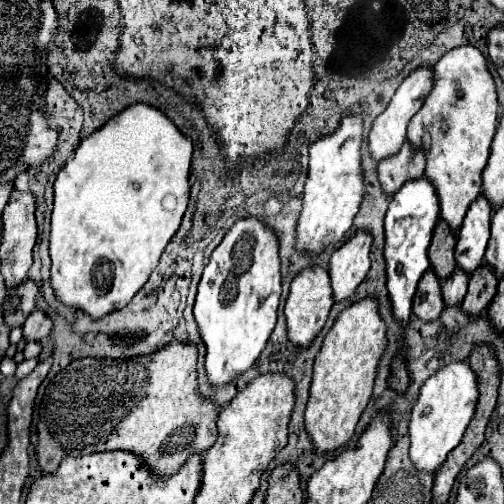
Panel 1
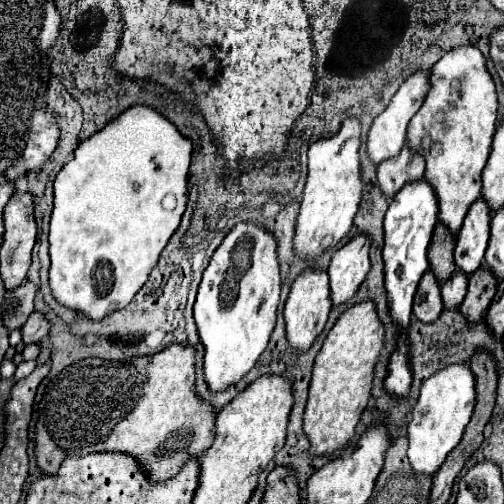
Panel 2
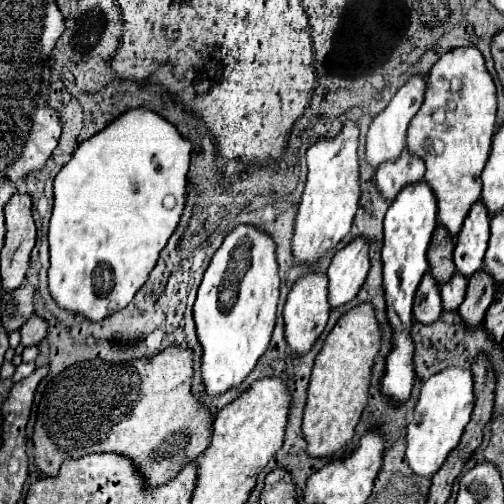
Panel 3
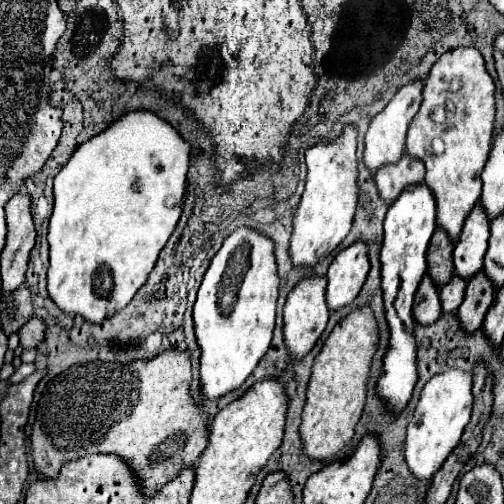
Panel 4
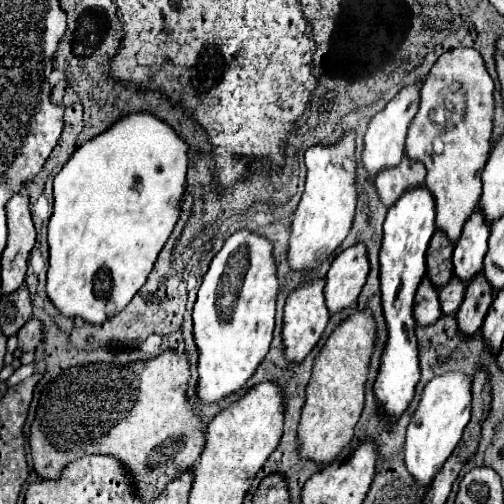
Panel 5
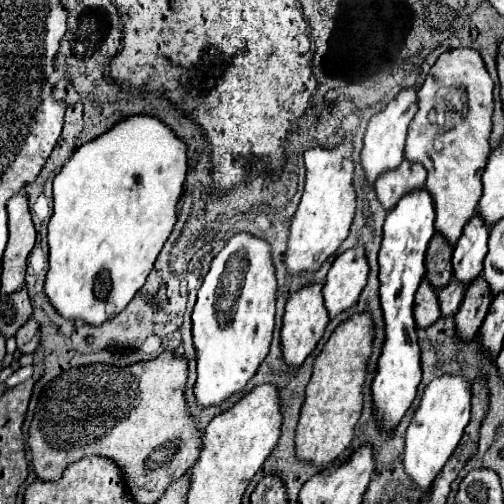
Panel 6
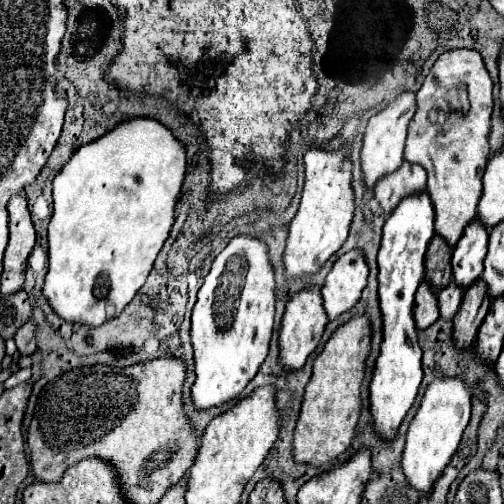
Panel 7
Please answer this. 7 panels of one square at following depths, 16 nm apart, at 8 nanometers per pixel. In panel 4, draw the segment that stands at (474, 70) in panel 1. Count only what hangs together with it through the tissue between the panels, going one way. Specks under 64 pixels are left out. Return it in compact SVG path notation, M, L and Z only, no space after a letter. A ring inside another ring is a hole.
M454 48L442 54L432 66L426 78L422 106L408 126L406 150L426 164L424 182L436 196L436 222L452 240L458 238L468 212L482 194L480 174L488 160L494 134L494 92L494 80L484 66L482 54L476 48Z

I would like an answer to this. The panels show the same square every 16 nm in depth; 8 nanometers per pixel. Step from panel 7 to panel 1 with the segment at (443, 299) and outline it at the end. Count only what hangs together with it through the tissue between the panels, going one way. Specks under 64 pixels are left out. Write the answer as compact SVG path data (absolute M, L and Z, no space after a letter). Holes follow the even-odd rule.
M456 268L452 272L452 276L442 282L442 296L444 296L446 306L456 306L456 304L460 304L460 300L464 300L464 294L468 288L468 278L470 276L462 268Z

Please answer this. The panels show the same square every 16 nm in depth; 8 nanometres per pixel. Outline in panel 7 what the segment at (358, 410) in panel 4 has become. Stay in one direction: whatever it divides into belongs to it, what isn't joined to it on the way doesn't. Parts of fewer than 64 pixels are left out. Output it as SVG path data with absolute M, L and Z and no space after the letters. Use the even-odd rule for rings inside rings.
M366 314L354 316L334 330L324 350L314 360L312 378L306 386L294 432L294 458L298 462L308 462L312 466L330 464L350 446L362 410L360 386L364 380L366 358L370 354L370 340L370 318Z

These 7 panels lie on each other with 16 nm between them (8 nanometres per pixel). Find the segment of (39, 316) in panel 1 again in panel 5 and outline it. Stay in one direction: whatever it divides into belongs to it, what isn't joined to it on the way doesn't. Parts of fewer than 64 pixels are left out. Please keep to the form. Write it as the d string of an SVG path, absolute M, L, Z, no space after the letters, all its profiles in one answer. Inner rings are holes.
M30 318L20 330L18 330L18 346L26 352L26 350L36 350L38 344L42 342L42 322L36 318Z

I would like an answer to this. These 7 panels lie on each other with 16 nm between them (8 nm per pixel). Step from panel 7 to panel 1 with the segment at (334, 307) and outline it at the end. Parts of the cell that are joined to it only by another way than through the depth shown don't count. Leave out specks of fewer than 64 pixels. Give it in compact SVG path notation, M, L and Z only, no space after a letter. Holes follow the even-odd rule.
M358 230L330 256L330 278L336 302L350 298L366 278L370 268L370 248L372 234L368 230Z

